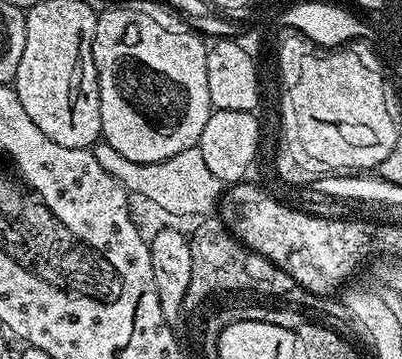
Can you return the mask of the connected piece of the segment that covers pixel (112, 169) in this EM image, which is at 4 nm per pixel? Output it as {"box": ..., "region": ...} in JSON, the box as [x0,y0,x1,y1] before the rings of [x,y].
{"box":[93,143,225,218],"region":[[[106,143],[96,144],[93,152],[97,163],[101,163],[109,175],[116,177],[128,194],[135,196],[136,193],[149,204],[156,205],[175,217],[198,218],[200,215],[214,214],[225,192],[224,182],[219,181],[213,171],[209,171],[209,166],[197,147],[186,149],[157,163],[133,163],[133,159],[125,159],[125,155],[113,151],[113,147]]]}

